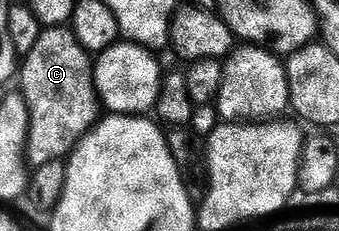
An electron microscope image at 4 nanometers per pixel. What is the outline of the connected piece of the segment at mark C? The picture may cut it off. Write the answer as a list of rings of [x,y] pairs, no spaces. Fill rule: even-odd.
[[[68,25],[50,26],[42,29],[39,41],[31,52],[23,56],[19,66],[19,92],[25,98],[29,109],[29,138],[27,141],[27,162],[36,168],[48,161],[64,159],[73,153],[77,143],[97,125],[99,121],[99,99],[97,86],[93,82],[94,59],[84,50]]]

